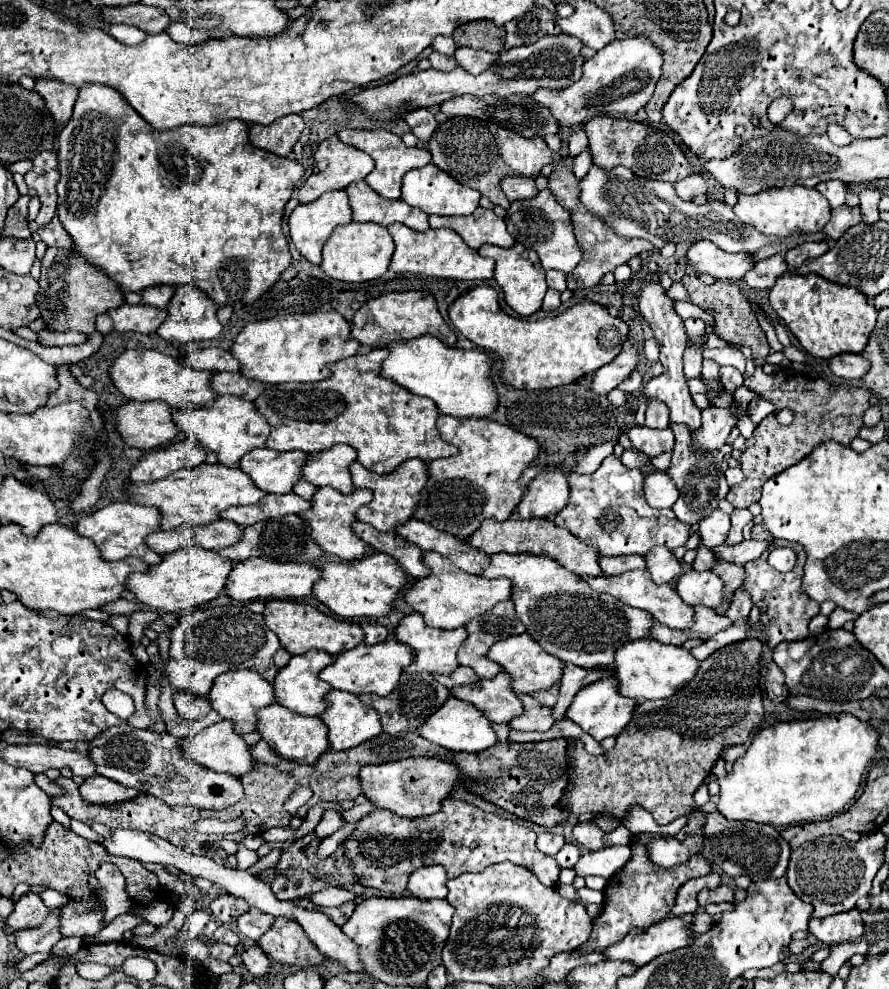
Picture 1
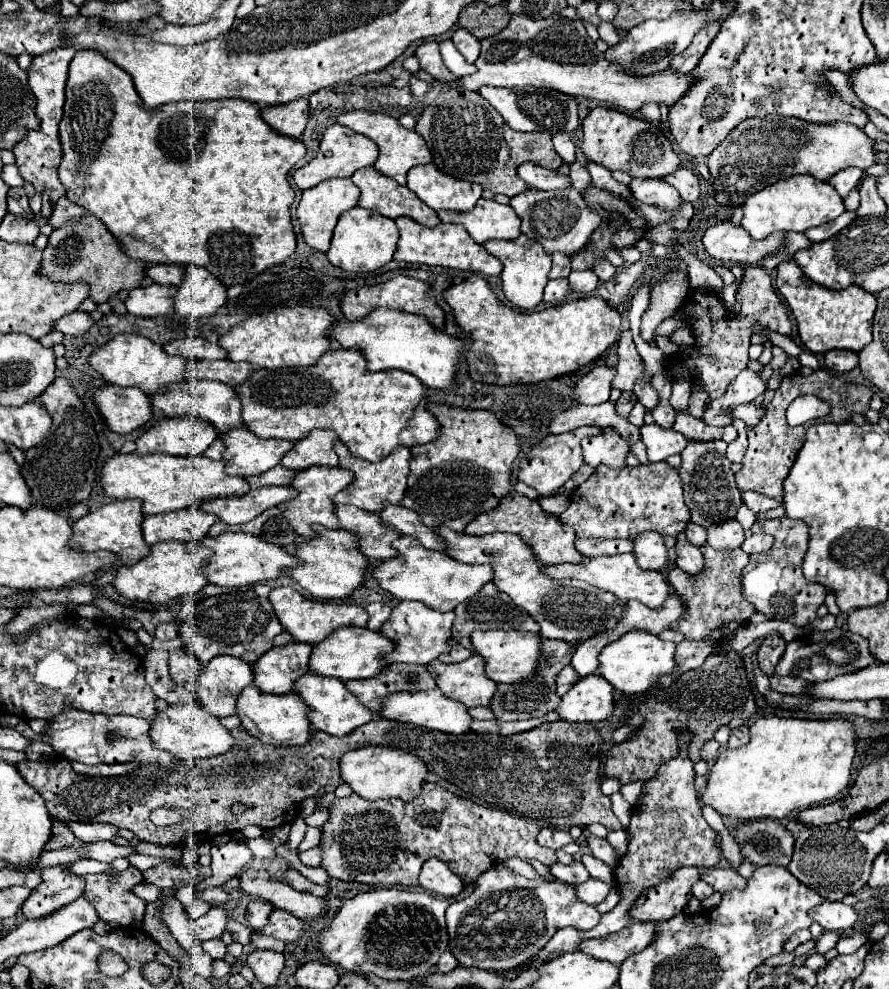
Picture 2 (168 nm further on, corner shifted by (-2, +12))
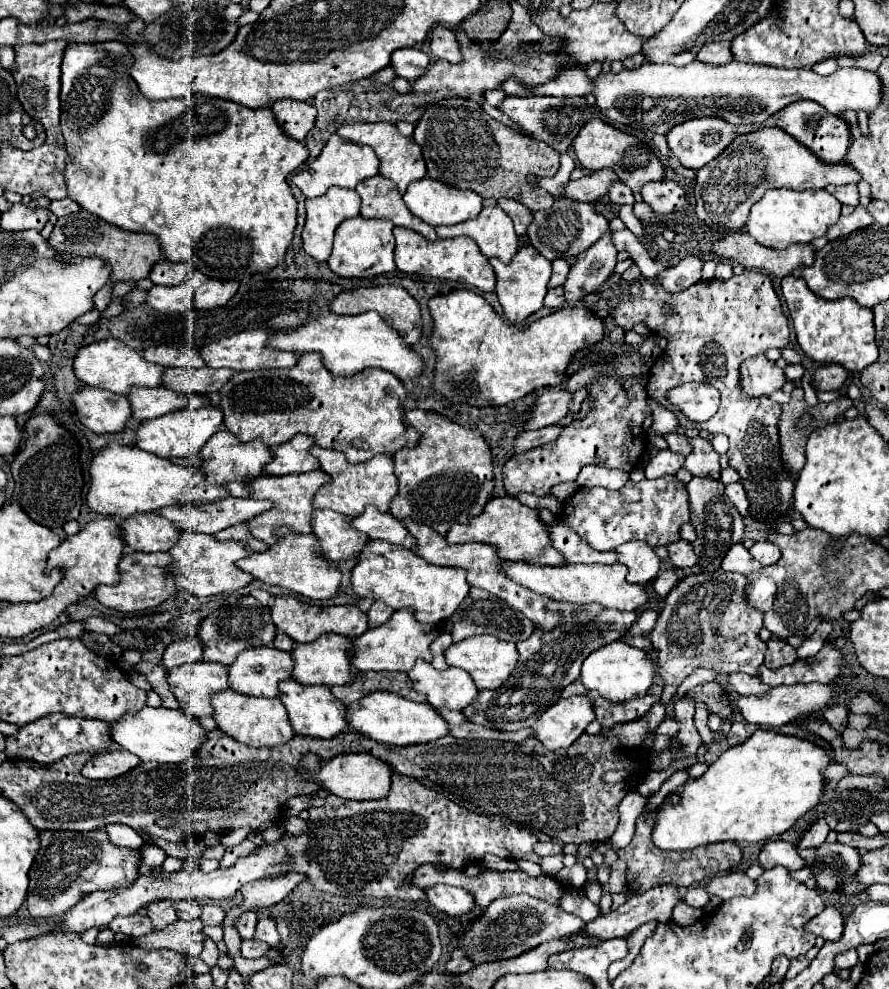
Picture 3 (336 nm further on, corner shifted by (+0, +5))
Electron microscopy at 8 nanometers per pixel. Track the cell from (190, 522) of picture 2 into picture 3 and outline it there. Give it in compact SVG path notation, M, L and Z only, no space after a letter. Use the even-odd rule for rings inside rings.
M141 513L121 523L125 543L133 551L169 551L179 539L179 527L159 513Z

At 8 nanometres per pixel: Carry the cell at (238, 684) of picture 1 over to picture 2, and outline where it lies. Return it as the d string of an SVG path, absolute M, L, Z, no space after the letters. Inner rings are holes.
M215 656L205 668L199 670L197 676L189 678L185 688L195 694L197 702L203 710L207 710L213 716L233 716L235 714L235 702L241 690L253 682L253 670L245 660L237 660L235 656Z

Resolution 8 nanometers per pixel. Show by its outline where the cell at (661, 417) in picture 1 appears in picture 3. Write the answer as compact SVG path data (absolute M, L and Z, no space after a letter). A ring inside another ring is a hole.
M673 431L673 433L663 435L663 439L667 441L667 445L669 445L671 451L679 451L679 453L683 453L683 455L689 455L689 453L691 453L691 445L689 445L689 441L687 441L685 435Z

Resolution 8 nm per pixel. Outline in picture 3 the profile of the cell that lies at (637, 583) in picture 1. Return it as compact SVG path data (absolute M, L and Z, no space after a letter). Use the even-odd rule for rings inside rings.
M505 561L503 569L515 583L521 583L523 587L527 587L535 593L549 595L555 601L567 601L567 603L577 603L577 605L595 601L595 603L601 603L603 607L619 609L619 611L635 611L649 601L647 587L627 583L627 579L625 579L627 567L623 567L621 563L613 563L613 565L571 565L571 563L565 563L559 567L547 567L547 565Z

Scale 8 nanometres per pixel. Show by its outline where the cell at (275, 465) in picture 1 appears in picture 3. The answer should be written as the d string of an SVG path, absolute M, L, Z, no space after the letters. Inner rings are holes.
M217 431L205 443L205 447L199 455L203 459L201 471L205 473L207 483L217 483L217 485L225 485L231 481L251 481L251 479L259 477L263 473L263 467L271 461L271 449L267 445L263 445L261 439L243 443L235 435L231 435L231 431Z

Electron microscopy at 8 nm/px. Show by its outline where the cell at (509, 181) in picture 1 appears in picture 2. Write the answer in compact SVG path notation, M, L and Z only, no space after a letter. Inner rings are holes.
M533 162L521 164L517 172L531 188L537 188L537 190L563 190L571 186L569 176L563 176L557 170L549 170Z

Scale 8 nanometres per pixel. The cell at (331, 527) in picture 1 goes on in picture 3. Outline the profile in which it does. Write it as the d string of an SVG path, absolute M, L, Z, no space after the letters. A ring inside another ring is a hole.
M321 469L311 471L311 473L295 473L295 475L285 475L285 477L267 477L259 475L255 477L249 485L253 491L255 499L271 499L273 509L267 513L261 513L259 517L247 521L251 533L257 539L263 539L265 543L273 545L279 539L277 529L281 527L291 527L295 533L311 533L311 511L313 511L313 497L319 491L319 487L331 483L329 475L323 473Z

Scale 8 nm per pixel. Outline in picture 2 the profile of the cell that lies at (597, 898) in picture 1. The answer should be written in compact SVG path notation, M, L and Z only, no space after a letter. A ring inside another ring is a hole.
M573 862L573 864L551 864L549 866L549 872L557 878L557 880L563 880L563 882L585 882L589 878L589 872L585 870L585 866L581 862Z

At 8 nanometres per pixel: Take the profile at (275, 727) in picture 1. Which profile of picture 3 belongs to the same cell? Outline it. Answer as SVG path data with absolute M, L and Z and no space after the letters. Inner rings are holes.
M221 691L213 697L213 709L215 709L213 719L217 721L217 727L249 747L275 747L295 737L291 721L287 721L287 709L277 697L259 699L259 697L239 695L235 691Z

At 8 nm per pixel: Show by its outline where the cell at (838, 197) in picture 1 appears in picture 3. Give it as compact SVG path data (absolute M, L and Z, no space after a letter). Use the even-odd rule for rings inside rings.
M849 183L849 185L829 185L825 187L833 197L837 197L841 203L847 203L847 205L857 205L859 203L859 191L857 191L857 185L855 183Z

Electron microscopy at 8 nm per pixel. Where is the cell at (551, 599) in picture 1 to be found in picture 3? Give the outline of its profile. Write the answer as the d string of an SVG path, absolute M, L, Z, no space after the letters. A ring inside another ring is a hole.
M411 519L403 521L405 527L411 531L411 535L417 539L417 555L421 555L423 559L427 559L433 565L447 565L447 567L463 567L467 569L467 581L473 587L481 587L493 595L497 595L499 599L507 601L511 607L515 607L517 611L521 611L527 619L533 621L533 625L537 629L543 631L551 631L555 627L559 627L559 623L563 623L563 613L555 613L551 609L547 609L549 603L553 603L551 597L543 597L543 595L535 595L531 589L511 581L505 571L503 571L503 563L497 557L497 551L491 545L483 545L483 543L465 543L465 545L451 545L445 541L445 537L441 537L439 533L435 533L435 529L427 527L427 525L419 525Z

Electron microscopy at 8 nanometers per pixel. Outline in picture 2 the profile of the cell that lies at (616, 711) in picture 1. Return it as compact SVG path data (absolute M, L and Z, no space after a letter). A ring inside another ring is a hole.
M601 676L581 678L555 708L565 722L591 722L599 724L613 716L615 690Z

